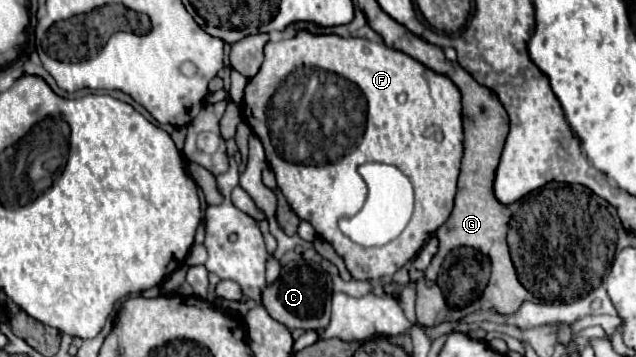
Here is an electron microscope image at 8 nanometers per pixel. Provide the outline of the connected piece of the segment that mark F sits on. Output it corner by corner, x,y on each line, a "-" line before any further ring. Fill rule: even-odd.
298,30
294,38
268,42
264,46
264,62
258,74
250,78
244,88
242,118
260,138
268,156
268,164
276,174
278,188
282,190
290,208
298,214
300,220
310,222
320,238
324,238
334,246
334,250
342,256
348,272
356,280
374,280
380,276
392,276
398,268
402,268
408,260
412,260
418,254
418,250
448,220
452,212
464,140
460,92
454,86
454,82
450,82
450,78
426,68
422,62
414,60
412,56
400,50
388,48
378,42
370,42
366,38
340,38
336,34
316,36
306,30
-
400,92
408,94
408,100
404,104
396,100
-
302,110
306,110
306,122
314,126
312,144
308,138
308,148
304,156
302,156
-
430,126
438,126
442,130
442,140
434,142
426,136
426,130
-
366,162
384,162
400,168
410,178
416,196
410,226
406,226
406,230
398,238
394,238
394,242
388,242
386,246
380,248
364,248
346,238
338,228
340,218
346,218
346,214
352,216
350,214
352,210
348,206
350,202
354,204
356,196
354,194
356,170

